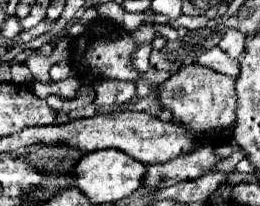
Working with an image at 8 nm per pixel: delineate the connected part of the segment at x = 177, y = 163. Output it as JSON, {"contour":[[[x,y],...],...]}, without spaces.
{"contour":[[[199,146],[197,150],[191,150],[181,158],[163,162],[161,166],[147,166],[145,184],[149,188],[159,188],[161,182],[175,184],[175,182],[199,178],[201,174],[209,172],[215,166],[215,162],[221,160],[213,154],[213,150],[215,150],[213,146]]]}

